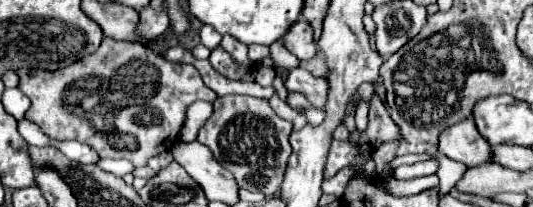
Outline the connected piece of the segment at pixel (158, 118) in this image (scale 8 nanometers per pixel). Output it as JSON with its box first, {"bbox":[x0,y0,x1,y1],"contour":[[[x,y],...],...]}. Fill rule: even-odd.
{"bbox":[19,38,217,168],"contour":[[[103,38],[99,50],[91,56],[85,56],[83,60],[77,60],[75,64],[69,64],[67,68],[61,68],[61,70],[55,70],[55,72],[47,72],[47,70],[19,70],[19,90],[31,100],[31,108],[27,110],[25,118],[35,122],[49,138],[55,138],[55,140],[77,140],[77,142],[83,142],[83,144],[89,144],[93,150],[97,150],[97,154],[101,158],[125,158],[129,160],[135,168],[137,166],[145,166],[149,158],[169,150],[169,146],[173,146],[177,140],[179,140],[179,132],[181,132],[181,126],[185,122],[185,116],[187,116],[187,108],[197,102],[197,100],[209,100],[213,102],[217,98],[217,94],[205,86],[205,82],[201,80],[201,74],[197,72],[195,66],[191,64],[177,64],[177,62],[169,62],[165,60],[155,48],[147,48],[147,46],[139,46],[135,42],[117,42],[113,38]],[[65,106],[77,106],[75,112],[67,110]]]}

